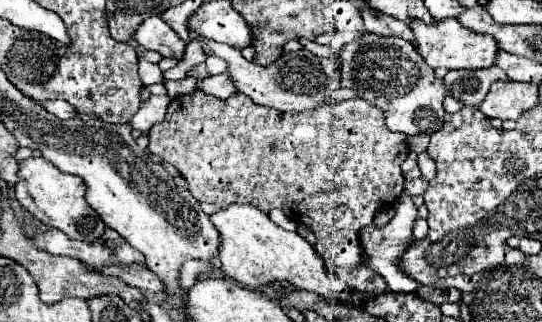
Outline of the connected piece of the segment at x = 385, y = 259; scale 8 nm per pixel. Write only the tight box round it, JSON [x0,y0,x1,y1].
[361,195,419,293]

